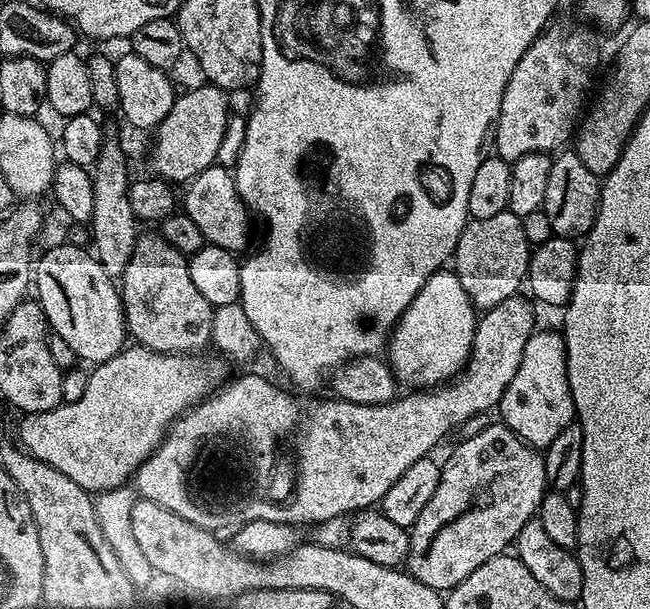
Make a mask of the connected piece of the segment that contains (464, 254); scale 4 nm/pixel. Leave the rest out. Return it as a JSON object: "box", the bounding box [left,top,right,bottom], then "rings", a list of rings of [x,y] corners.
{"box":[454,210,530,310],"rings":[[[506,210],[502,214],[494,214],[494,218],[469,219],[456,243],[454,271],[475,307],[487,310],[498,306],[498,302],[506,302],[506,298],[517,295],[521,291],[520,288],[525,283],[528,274],[529,255],[530,245],[526,234],[523,233],[521,217]]]}

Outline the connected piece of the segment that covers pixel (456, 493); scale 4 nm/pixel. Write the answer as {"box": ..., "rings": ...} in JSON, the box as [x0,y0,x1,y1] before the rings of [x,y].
{"box":[406,422,546,590],"rings":[[[502,422],[495,423],[496,424],[488,424],[485,428],[478,429],[473,436],[466,437],[465,440],[449,454],[448,461],[443,461],[438,486],[434,490],[430,502],[426,502],[426,506],[422,506],[422,514],[418,514],[418,518],[412,523],[408,538],[406,568],[413,578],[426,586],[437,590],[451,590],[456,588],[470,574],[474,574],[474,570],[478,570],[478,566],[482,566],[482,562],[490,562],[490,558],[505,555],[505,553],[515,545],[516,536],[522,530],[522,526],[526,526],[526,522],[533,519],[540,511],[540,504],[544,500],[544,493],[546,491],[543,455],[541,455],[537,449],[531,448],[525,440],[514,435]]]}

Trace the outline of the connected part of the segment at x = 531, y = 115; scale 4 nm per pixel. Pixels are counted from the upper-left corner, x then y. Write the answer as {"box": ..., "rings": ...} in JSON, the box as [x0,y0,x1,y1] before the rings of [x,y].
{"box":[494,24,600,162],"rings":[[[555,24],[545,28],[526,54],[522,54],[502,94],[494,141],[495,155],[502,160],[511,162],[531,152],[552,154],[563,149],[567,145],[564,143],[573,139],[578,121],[589,103],[592,75],[600,64],[596,36],[588,28]]]}

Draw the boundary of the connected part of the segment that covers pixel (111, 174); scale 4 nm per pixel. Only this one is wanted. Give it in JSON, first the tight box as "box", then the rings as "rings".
{"box":[90,139,138,278],"rings":[[[105,139],[100,146],[100,153],[96,155],[96,162],[90,169],[92,186],[94,190],[94,214],[90,221],[90,248],[96,260],[106,270],[106,274],[113,278],[123,277],[126,266],[134,254],[134,246],[138,239],[138,219],[131,209],[128,201],[128,187],[130,176],[128,176],[128,160],[124,157],[124,152],[114,141]]]}

